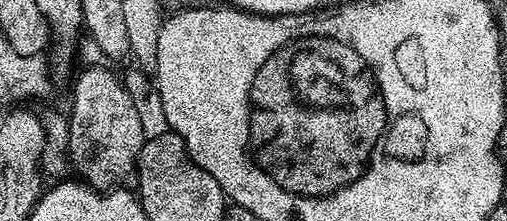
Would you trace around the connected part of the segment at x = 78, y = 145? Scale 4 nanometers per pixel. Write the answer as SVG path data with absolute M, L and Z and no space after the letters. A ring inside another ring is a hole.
M93 65L73 81L73 102L67 110L69 121L69 161L84 184L108 191L134 180L137 156L147 140L141 113L125 85L109 69ZM129 181L129 182L125 182Z

